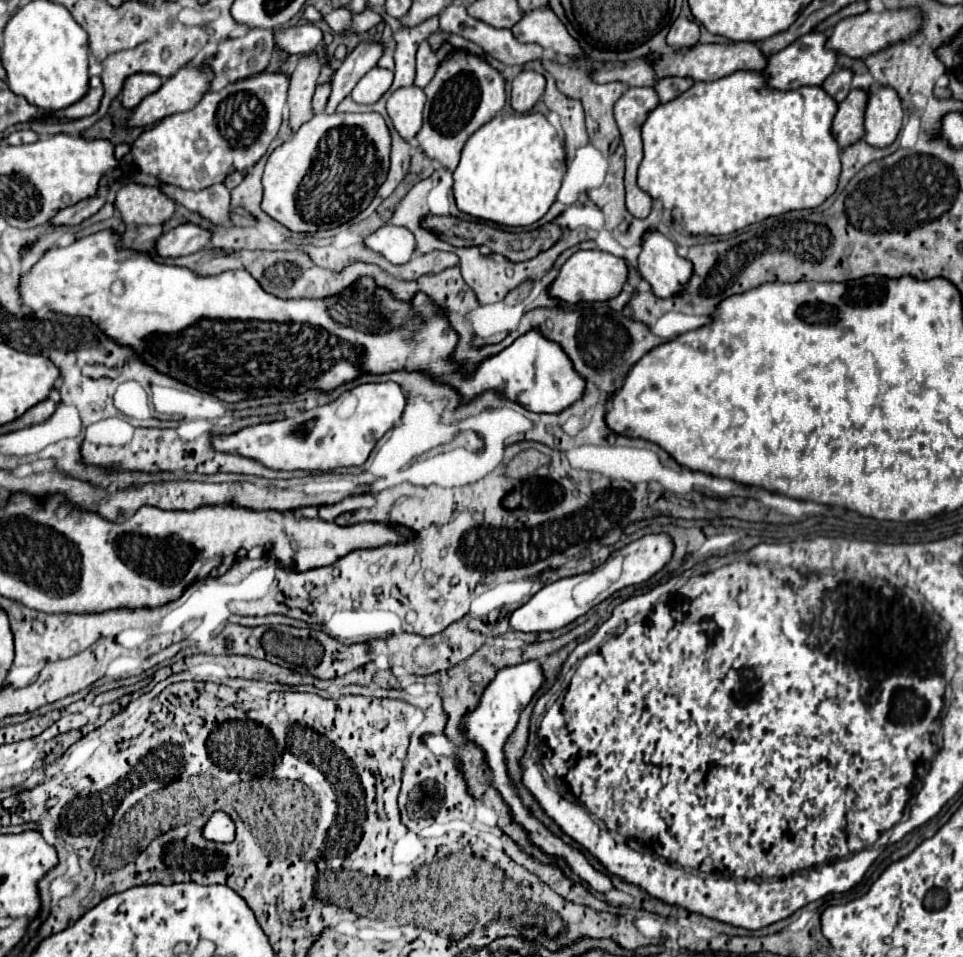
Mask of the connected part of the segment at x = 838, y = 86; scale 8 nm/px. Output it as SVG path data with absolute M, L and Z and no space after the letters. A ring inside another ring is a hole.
M837 69L833 71L827 81L823 83L823 89L837 101L841 103L847 93L851 91L851 79L853 79L853 71L851 69Z

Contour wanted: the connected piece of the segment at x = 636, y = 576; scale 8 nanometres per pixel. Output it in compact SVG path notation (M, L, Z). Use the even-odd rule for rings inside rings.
M667 533L659 535L643 535L641 539L625 545L617 551L617 555L623 557L623 571L619 581L605 593L601 599L607 599L611 593L639 585L647 579L651 579L657 571L661 571L673 557L675 545L673 539Z

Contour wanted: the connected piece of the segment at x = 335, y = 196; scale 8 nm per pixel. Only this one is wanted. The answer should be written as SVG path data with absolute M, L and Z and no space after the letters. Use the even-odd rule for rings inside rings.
M317 113L295 131L293 139L285 141L269 155L263 173L265 195L261 209L297 233L315 233L339 227L367 209L377 189L385 183L389 171L389 151L391 133L379 113Z

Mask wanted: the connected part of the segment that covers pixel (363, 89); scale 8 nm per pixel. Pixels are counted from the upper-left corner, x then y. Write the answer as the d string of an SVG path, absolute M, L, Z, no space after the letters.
M373 67L369 73L365 73L355 89L351 91L353 101L357 103L375 103L393 83L393 71Z

